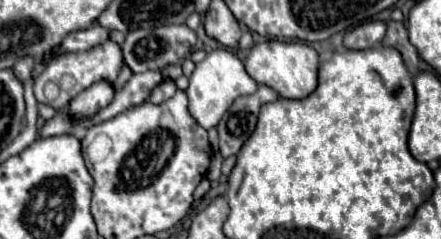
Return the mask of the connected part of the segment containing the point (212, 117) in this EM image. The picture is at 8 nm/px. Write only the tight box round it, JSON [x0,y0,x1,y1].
[186,50,258,128]

